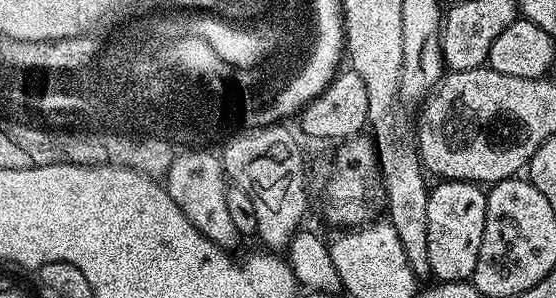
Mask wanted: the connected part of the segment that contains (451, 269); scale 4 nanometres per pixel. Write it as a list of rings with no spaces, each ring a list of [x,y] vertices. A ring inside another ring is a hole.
[[[441,180],[430,187],[427,198],[427,258],[431,258],[431,270],[438,281],[468,281],[472,277],[475,262],[479,262],[479,242],[483,242],[483,226],[487,218],[485,198],[486,193],[478,185],[469,184],[466,180]]]

